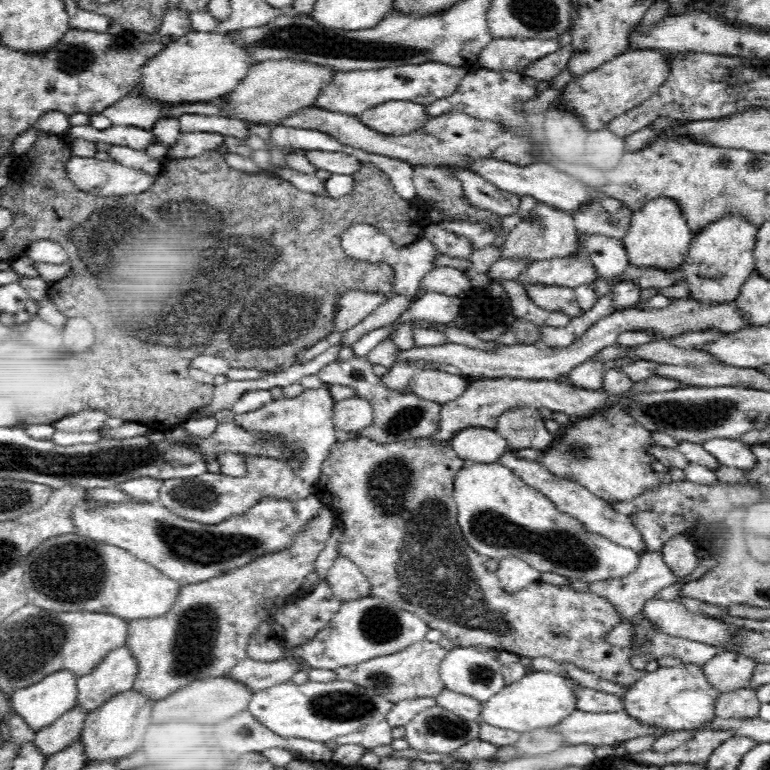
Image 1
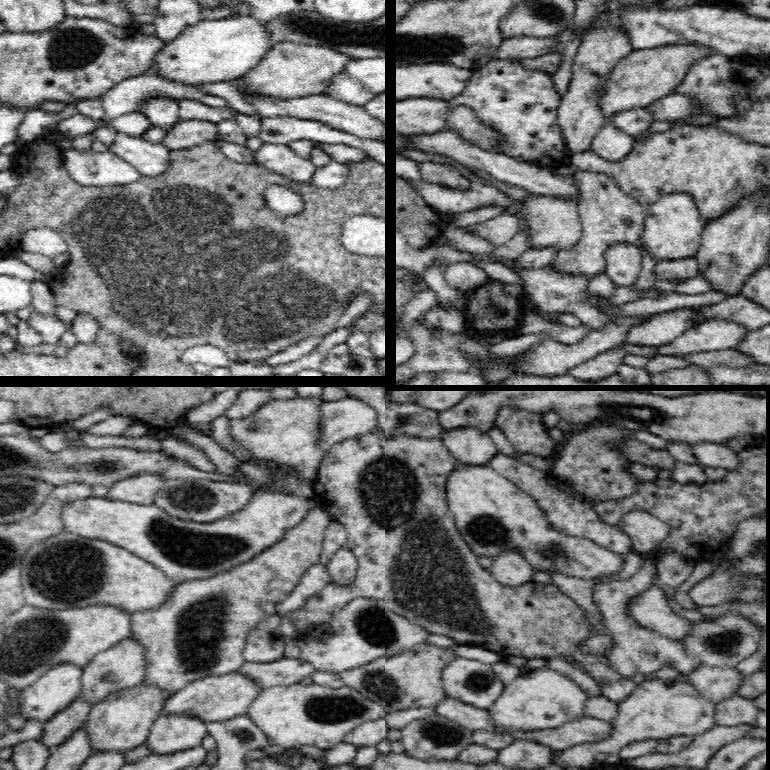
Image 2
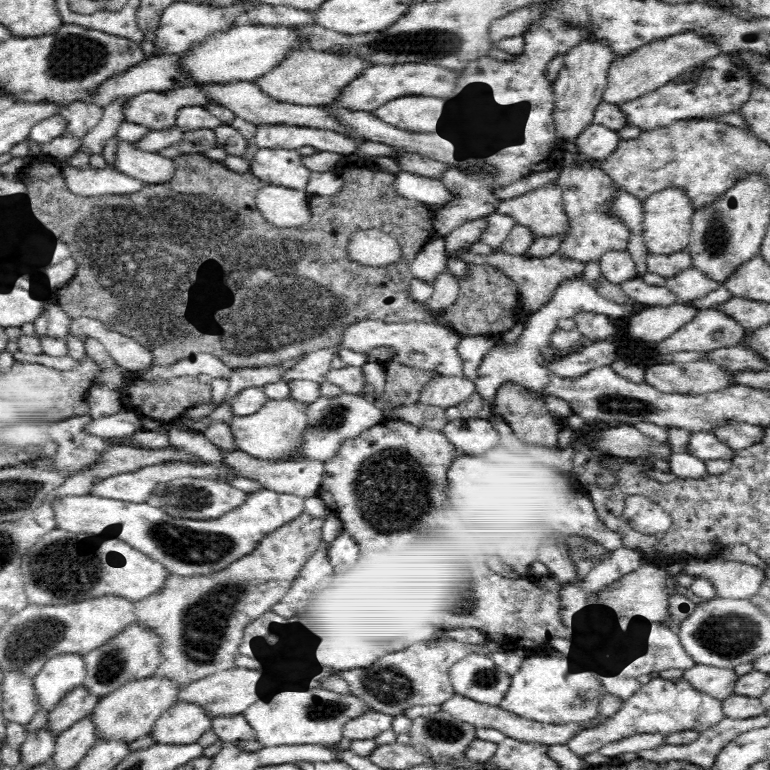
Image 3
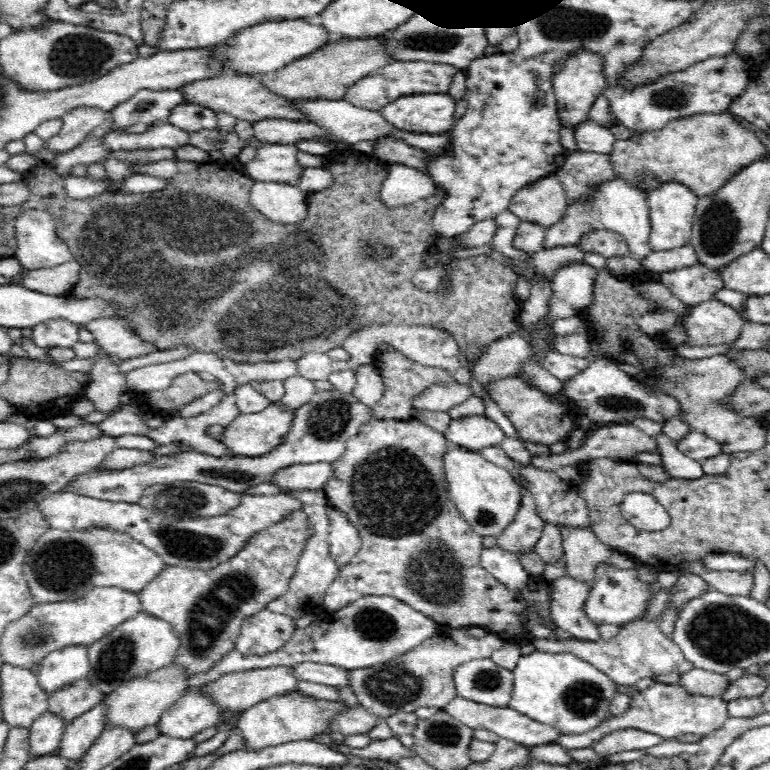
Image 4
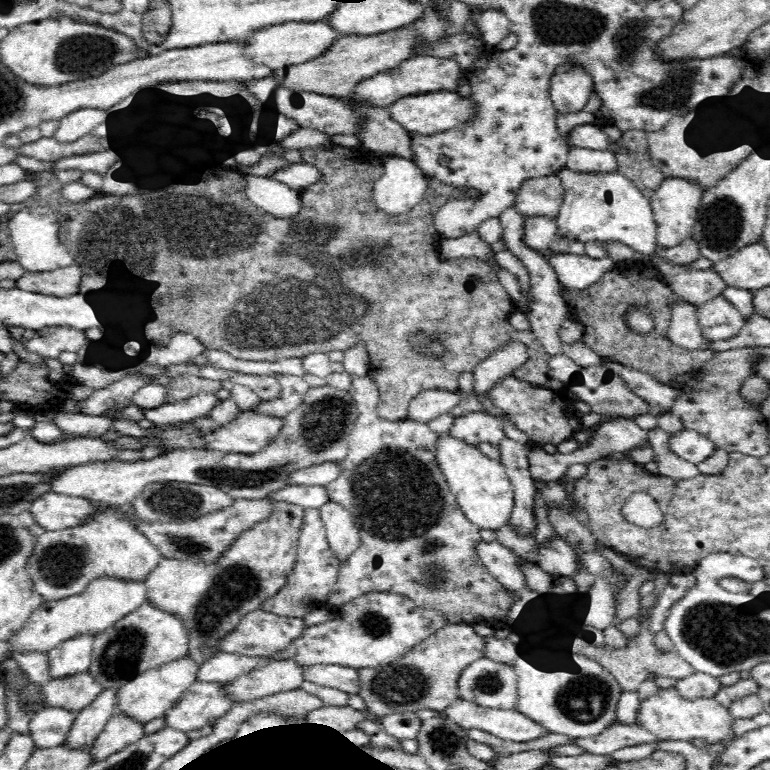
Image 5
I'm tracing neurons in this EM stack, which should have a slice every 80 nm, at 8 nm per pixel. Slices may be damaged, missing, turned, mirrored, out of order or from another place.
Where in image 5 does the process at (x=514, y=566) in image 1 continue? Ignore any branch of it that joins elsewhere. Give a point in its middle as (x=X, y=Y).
(x=514, y=456)

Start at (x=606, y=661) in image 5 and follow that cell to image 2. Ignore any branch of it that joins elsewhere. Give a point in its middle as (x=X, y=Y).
(x=636, y=651)

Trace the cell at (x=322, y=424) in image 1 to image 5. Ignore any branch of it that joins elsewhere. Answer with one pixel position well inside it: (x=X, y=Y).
(x=247, y=434)

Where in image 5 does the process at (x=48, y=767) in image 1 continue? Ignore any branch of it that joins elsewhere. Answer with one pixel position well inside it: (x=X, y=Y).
(x=89, y=724)

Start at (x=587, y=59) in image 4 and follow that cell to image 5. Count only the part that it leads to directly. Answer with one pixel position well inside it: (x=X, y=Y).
(x=570, y=91)

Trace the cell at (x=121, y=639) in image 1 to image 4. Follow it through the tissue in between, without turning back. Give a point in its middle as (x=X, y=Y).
(x=48, y=627)

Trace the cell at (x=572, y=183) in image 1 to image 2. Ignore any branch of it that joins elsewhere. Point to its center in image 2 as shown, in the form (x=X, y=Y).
(x=540, y=183)

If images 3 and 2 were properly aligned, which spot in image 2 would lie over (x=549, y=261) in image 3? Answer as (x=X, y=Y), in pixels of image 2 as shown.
(x=559, y=261)

